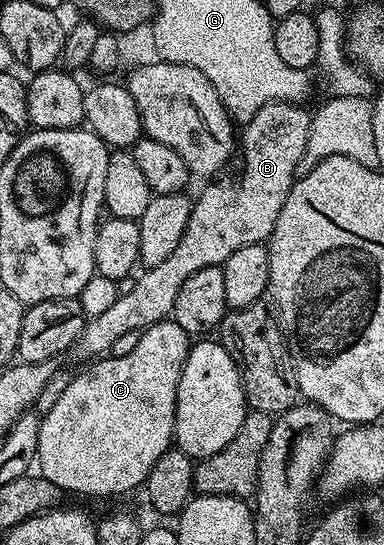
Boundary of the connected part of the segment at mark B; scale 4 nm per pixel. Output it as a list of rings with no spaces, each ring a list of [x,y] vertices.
[[[269,103],[264,105],[264,109],[260,109],[251,117],[240,131],[240,159],[242,155],[242,172],[238,175],[238,183],[214,183],[218,181],[210,181],[206,188],[199,193],[198,199],[193,200],[190,216],[188,217],[188,225],[184,225],[184,237],[180,237],[180,241],[176,244],[176,249],[172,249],[172,254],[168,256],[165,261],[160,261],[160,265],[143,270],[142,276],[131,285],[130,288],[123,290],[119,294],[118,300],[110,306],[108,310],[99,315],[91,315],[87,318],[86,324],[82,326],[80,337],[76,337],[72,348],[72,355],[78,359],[86,359],[85,361],[94,361],[99,357],[105,356],[109,352],[112,341],[116,341],[123,333],[132,333],[137,331],[139,333],[146,330],[146,328],[156,325],[157,323],[169,320],[174,313],[174,302],[176,301],[176,293],[180,293],[180,289],[184,285],[184,281],[188,281],[188,277],[192,277],[192,273],[196,273],[205,267],[217,267],[226,262],[228,257],[232,257],[232,253],[236,253],[236,249],[244,249],[244,245],[252,245],[253,243],[265,244],[269,240],[272,229],[276,225],[276,217],[280,217],[280,209],[284,209],[284,201],[288,201],[288,193],[292,189],[295,178],[298,175],[298,166],[300,165],[300,157],[304,157],[304,145],[308,145],[308,129],[310,128],[311,112],[305,111],[305,106],[296,103]]]

